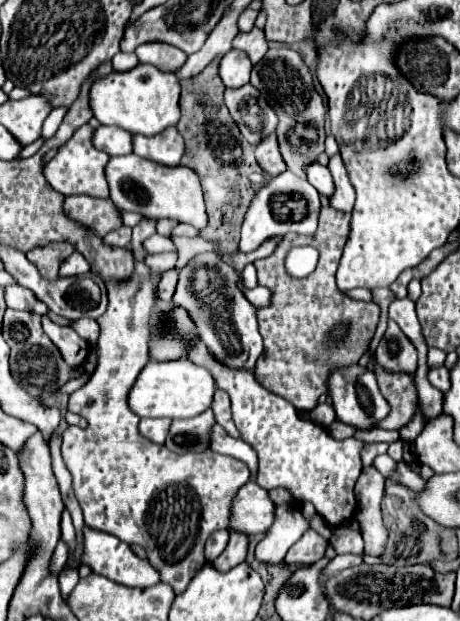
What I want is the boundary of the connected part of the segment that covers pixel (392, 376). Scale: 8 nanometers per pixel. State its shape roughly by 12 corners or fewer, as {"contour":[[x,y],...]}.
{"contour":[[375,365],[391,413],[383,429],[401,429],[415,413],[413,377]]}

